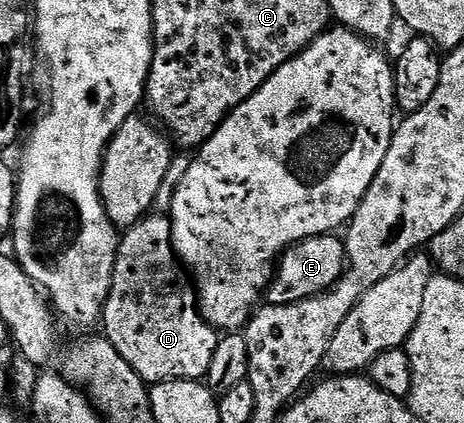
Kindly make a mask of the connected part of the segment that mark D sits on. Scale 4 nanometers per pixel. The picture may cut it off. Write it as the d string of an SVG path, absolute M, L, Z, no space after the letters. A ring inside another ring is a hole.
M148 213L146 218L139 219L132 226L126 227L122 231L117 256L115 257L115 271L113 272L113 284L109 288L109 296L103 305L103 317L101 319L102 333L121 352L121 356L142 376L143 381L148 384L157 382L181 382L184 380L203 380L206 379L209 372L209 366L212 363L213 354L217 349L221 337L220 331L216 330L210 322L204 318L203 313L199 311L197 301L197 291L183 265L179 260L179 255L175 253L175 245L171 239L171 220L166 213Z

